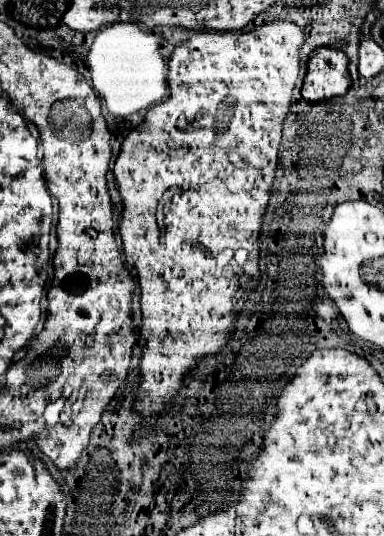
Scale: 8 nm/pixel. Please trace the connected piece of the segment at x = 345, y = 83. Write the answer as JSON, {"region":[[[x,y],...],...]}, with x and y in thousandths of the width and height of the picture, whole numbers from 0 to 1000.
{"region":[[[826,91],[810,99],[784,177],[805,192],[893,181],[914,162],[909,110],[883,91]]]}

